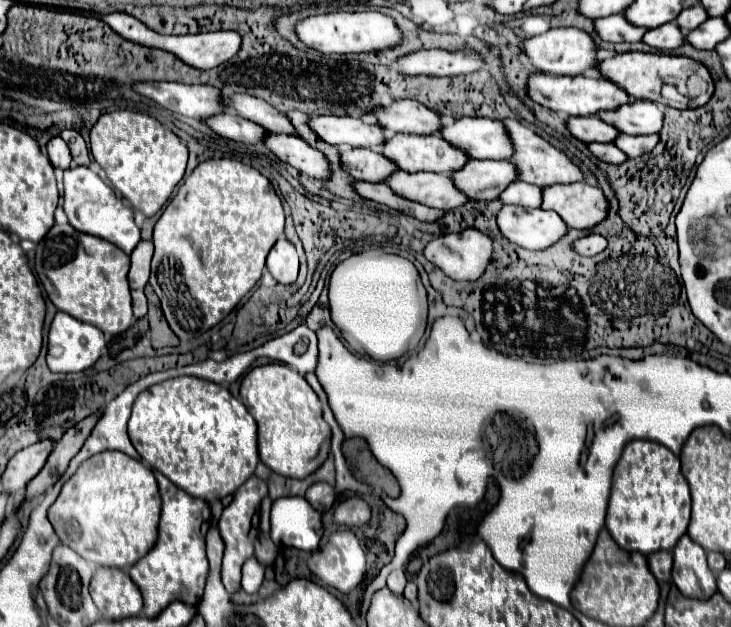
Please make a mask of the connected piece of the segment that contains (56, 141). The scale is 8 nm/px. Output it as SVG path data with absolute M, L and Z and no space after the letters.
M52 137L52 139L48 141L46 149L48 149L48 157L50 157L52 167L56 167L56 169L68 169L68 167L70 167L72 157L70 157L68 145L66 145L60 137Z

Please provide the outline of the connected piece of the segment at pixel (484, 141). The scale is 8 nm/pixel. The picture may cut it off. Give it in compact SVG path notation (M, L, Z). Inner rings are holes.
M460 117L444 123L438 135L454 147L468 151L470 159L508 159L512 155L512 141L500 121Z

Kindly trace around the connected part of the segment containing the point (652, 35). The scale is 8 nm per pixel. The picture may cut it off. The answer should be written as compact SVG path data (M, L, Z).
M664 23L656 29L648 29L646 35L642 37L642 41L654 49L672 51L672 49L684 45L684 35L676 23Z

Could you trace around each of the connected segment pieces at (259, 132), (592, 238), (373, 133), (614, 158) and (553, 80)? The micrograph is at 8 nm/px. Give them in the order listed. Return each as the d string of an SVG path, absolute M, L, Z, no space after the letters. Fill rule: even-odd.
M224 111L224 115L212 115L212 119L202 119L202 123L206 123L220 137L240 143L260 143L266 135L266 129L248 119L238 117L232 111Z
M590 233L586 237L580 237L572 243L572 249L578 253L578 255L584 255L584 257L592 257L596 253L600 253L604 247L608 245L608 241L598 235L598 233Z
M318 115L308 119L308 127L314 131L318 139L336 147L350 145L350 147L376 149L384 143L382 129L376 123L366 123L362 119Z
M590 143L588 149L596 159L600 159L604 163L624 163L626 161L624 153L620 149L616 149L612 143Z
M530 75L528 95L534 103L540 103L562 117L586 117L602 109L616 109L630 101L628 93L602 77L568 77L568 75Z

